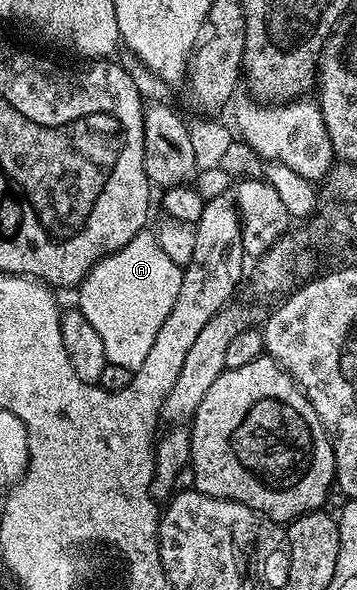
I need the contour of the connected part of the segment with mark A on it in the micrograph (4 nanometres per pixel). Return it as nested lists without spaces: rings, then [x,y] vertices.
[[[144,230],[115,252],[109,252],[101,260],[97,260],[90,273],[77,285],[78,292],[77,311],[92,322],[96,334],[100,334],[100,342],[104,342],[104,354],[108,364],[124,366],[131,370],[137,370],[148,358],[148,350],[152,350],[152,342],[156,342],[156,334],[160,334],[160,326],[164,326],[164,318],[172,311],[172,305],[176,302],[176,294],[180,294],[180,282],[182,281],[182,268],[164,250],[160,250],[160,242],[155,238],[153,231]]]

